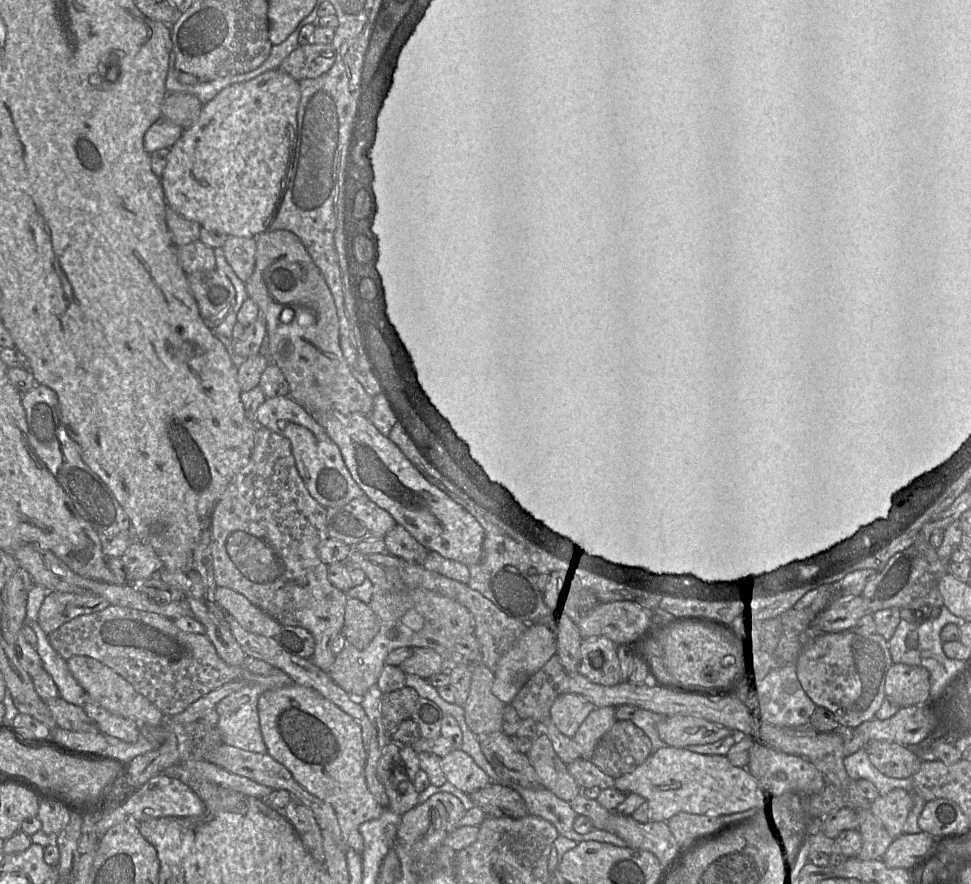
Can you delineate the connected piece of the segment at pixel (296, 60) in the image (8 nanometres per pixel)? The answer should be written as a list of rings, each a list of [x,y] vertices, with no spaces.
[[[306,44],[295,48],[278,67],[296,81],[314,79],[326,73],[335,61],[329,44]]]

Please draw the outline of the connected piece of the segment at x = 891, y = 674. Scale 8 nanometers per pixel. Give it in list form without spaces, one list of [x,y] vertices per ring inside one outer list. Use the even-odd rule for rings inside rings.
[[[893,663],[886,674],[885,696],[891,697],[900,708],[916,705],[931,705],[929,671],[922,666]]]

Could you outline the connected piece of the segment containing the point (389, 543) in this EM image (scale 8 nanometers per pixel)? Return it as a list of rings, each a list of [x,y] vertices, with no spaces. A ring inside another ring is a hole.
[[[396,524],[385,536],[386,553],[406,561],[422,564],[428,550],[401,525]]]

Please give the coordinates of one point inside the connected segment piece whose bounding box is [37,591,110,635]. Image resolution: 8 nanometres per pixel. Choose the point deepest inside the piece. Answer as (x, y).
(57, 608)

